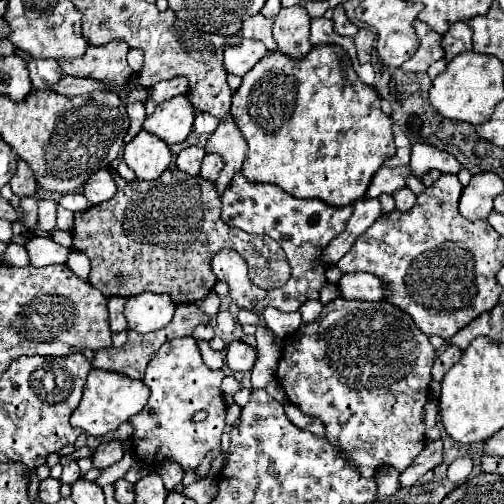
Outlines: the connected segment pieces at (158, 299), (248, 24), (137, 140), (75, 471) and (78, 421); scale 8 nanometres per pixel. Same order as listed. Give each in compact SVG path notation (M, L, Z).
M137 294L125 302L125 320L129 330L147 334L167 326L173 318L175 304L165 294Z
M261 14L257 16L251 16L249 20L245 20L243 28L241 28L241 34L245 38L253 38L253 40L261 40L271 52L277 50L277 44L273 40L273 34L271 34L271 26L273 26L273 18L265 18Z
M141 130L127 146L125 146L125 164L135 172L139 180L155 180L159 178L171 164L169 146L153 136L151 132Z
M69 460L69 462L63 466L61 482L63 482L63 484L73 484L79 476L81 476L81 470L79 470L79 466L77 466L77 460Z
M93 368L87 376L83 398L71 416L71 424L75 428L85 430L91 436L105 436L107 432L117 430L119 424L127 422L131 416L141 412L141 408L147 404L147 398L149 398L149 388L141 380L131 380L125 374Z

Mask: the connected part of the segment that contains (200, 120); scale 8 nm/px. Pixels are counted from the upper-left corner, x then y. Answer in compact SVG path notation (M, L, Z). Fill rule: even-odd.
M197 112L193 130L197 134L213 134L215 128L217 128L217 124L219 124L219 120L213 118L213 116L209 116L209 112Z

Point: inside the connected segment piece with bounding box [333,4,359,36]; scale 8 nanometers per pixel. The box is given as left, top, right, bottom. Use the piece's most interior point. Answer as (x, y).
(342, 25)

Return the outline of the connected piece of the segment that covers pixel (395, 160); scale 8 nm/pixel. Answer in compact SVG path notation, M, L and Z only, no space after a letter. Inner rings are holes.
M397 148L395 156L391 156L391 160L385 160L385 166L407 166L409 164L409 156L411 156L411 148Z

